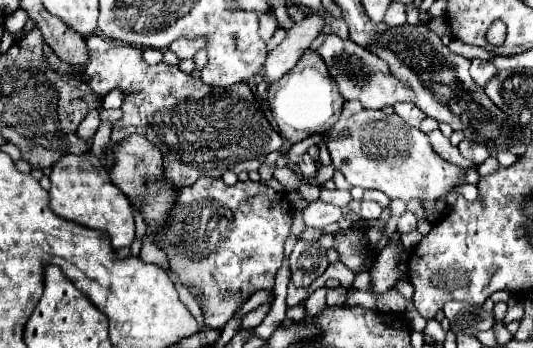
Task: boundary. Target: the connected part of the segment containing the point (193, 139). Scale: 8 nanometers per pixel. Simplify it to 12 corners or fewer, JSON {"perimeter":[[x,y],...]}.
{"perimeter":[[85,38],[61,76],[123,92],[175,188],[257,170],[283,138],[245,82],[213,88],[137,46]]}

